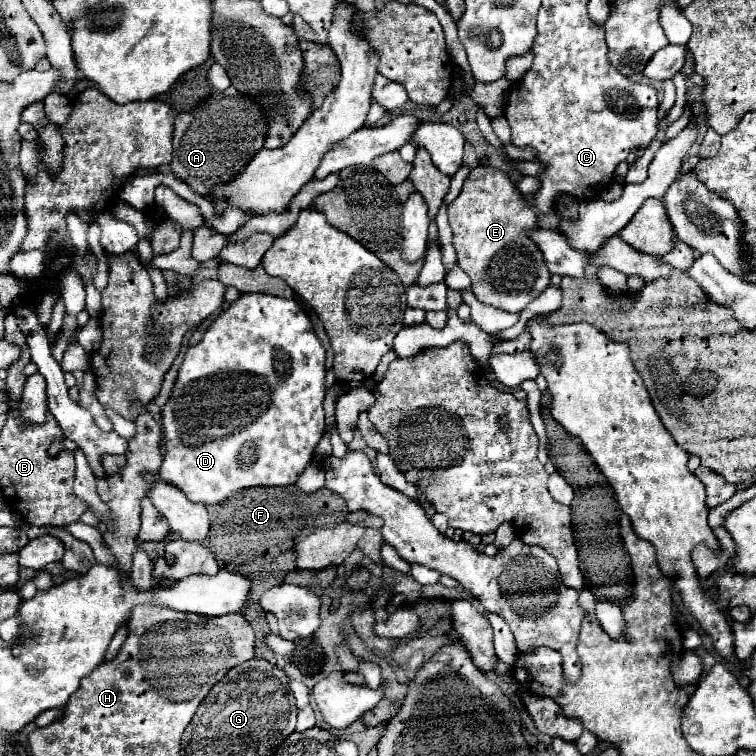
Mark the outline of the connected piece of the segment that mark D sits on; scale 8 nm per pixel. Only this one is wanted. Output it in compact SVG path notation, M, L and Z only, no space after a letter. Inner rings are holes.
M240 294L240 298L236 302L232 302L228 306L228 310L224 310L206 330L204 338L196 344L190 346L184 358L184 364L178 372L178 382L174 388L172 398L166 402L164 410L162 410L162 426L164 426L164 462L162 462L162 470L160 470L160 480L176 486L180 492L186 494L186 498L190 502L202 502L202 504L216 504L216 502L224 502L228 496L240 492L242 488L254 488L254 486L288 486L288 484L296 484L298 476L302 474L302 470L308 466L308 462L312 460L314 448L320 442L322 434L324 434L324 378L326 378L326 368L324 368L324 348L320 344L320 340L314 334L314 328L308 320L308 316L302 312L302 308L298 306L298 302L294 304L294 300L284 300L278 296L268 296L268 294ZM200 382L206 382L206 386L210 386L208 382L218 384L218 388L222 388L226 384L226 388L222 392L216 394L216 390L212 388L204 388Z

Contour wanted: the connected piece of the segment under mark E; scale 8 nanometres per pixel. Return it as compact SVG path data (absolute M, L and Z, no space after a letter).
M486 166L470 170L460 196L448 206L448 220L454 234L452 244L458 254L458 266L468 274L472 282L472 292L480 302L500 308L504 312L520 312L550 286L550 272L544 264L542 252L526 236L528 230L538 226L536 212L526 204L522 194L514 188L514 182L504 172Z

